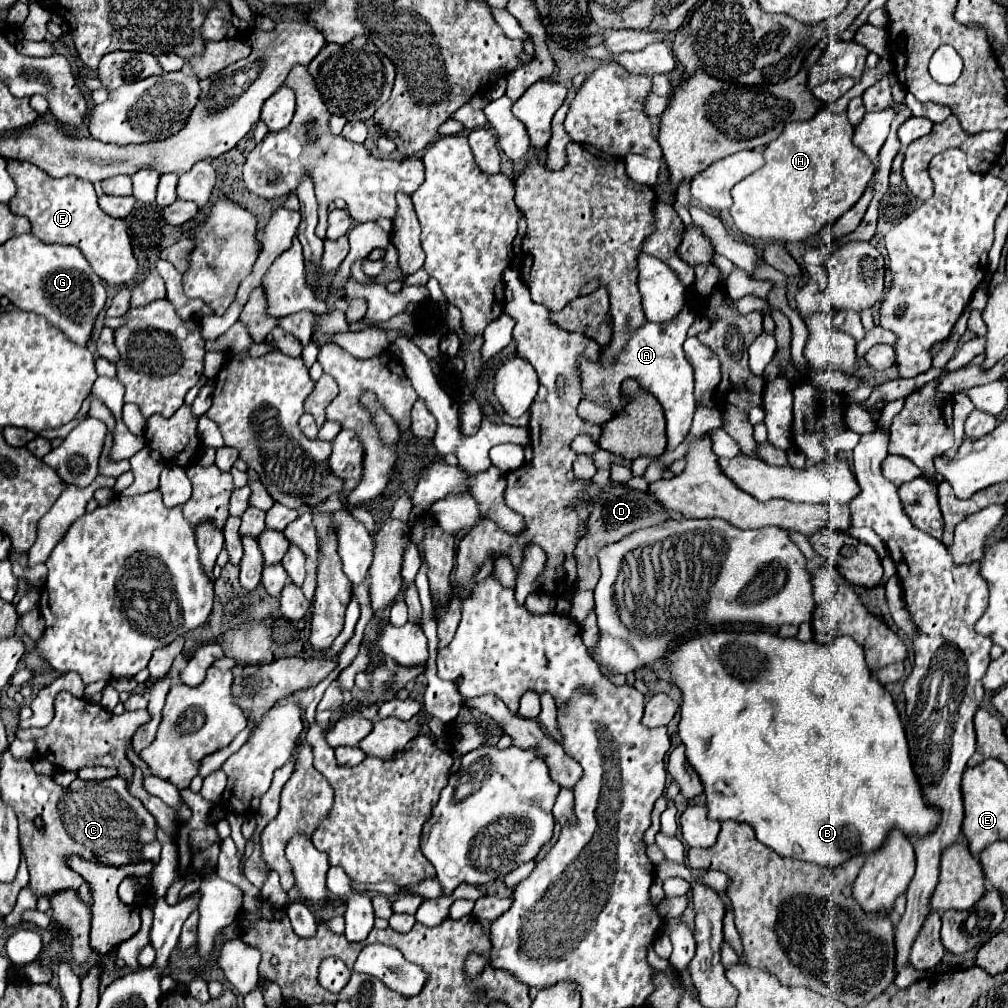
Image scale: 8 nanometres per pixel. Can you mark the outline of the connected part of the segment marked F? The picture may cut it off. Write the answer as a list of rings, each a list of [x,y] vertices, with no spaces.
[[[9,159],[7,171],[17,185],[15,197],[9,201],[9,209],[15,215],[23,215],[31,223],[31,233],[45,243],[69,243],[81,249],[93,271],[111,285],[129,285],[137,273],[137,261],[131,251],[131,237],[123,219],[109,217],[97,203],[95,189],[89,181],[75,175],[55,179],[33,163]]]

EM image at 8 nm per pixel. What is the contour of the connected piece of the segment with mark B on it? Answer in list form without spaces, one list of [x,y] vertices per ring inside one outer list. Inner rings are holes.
[[[711,631],[683,641],[673,651],[667,651],[663,661],[667,663],[667,671],[671,673],[673,685],[681,691],[679,737],[685,745],[685,757],[697,771],[703,785],[703,793],[707,795],[709,819],[731,819],[737,823],[749,823],[757,839],[777,851],[781,857],[795,857],[823,867],[837,867],[853,853],[873,853],[883,845],[893,827],[899,827],[905,835],[913,837],[927,835],[929,831],[933,831],[933,827],[937,827],[939,811],[931,809],[921,799],[921,789],[913,773],[903,723],[899,719],[895,703],[885,691],[885,687],[867,669],[861,645],[849,639],[847,635],[837,637],[829,645],[819,645],[815,641],[801,643],[797,637],[779,637],[771,631]]]

